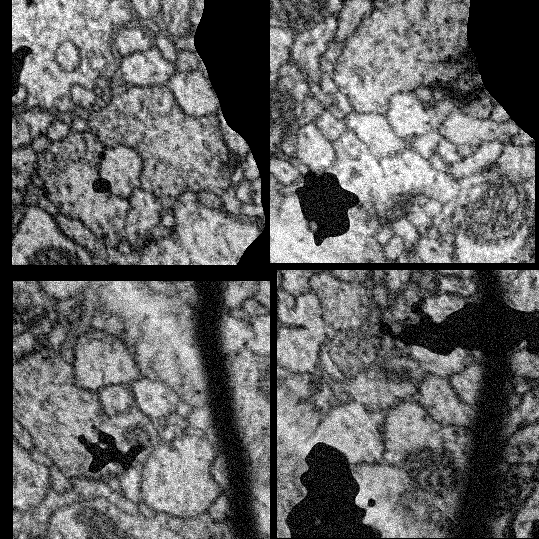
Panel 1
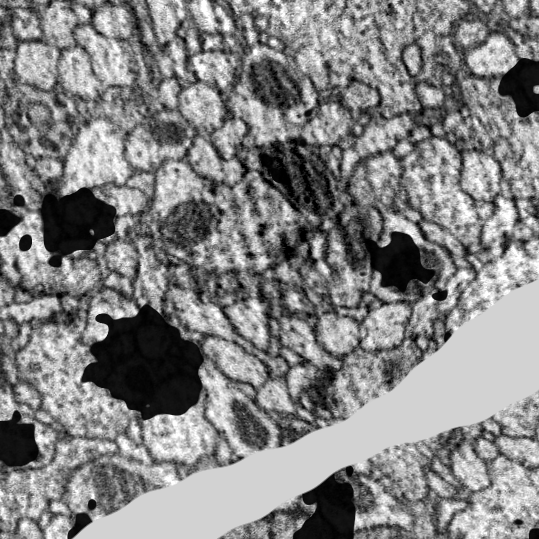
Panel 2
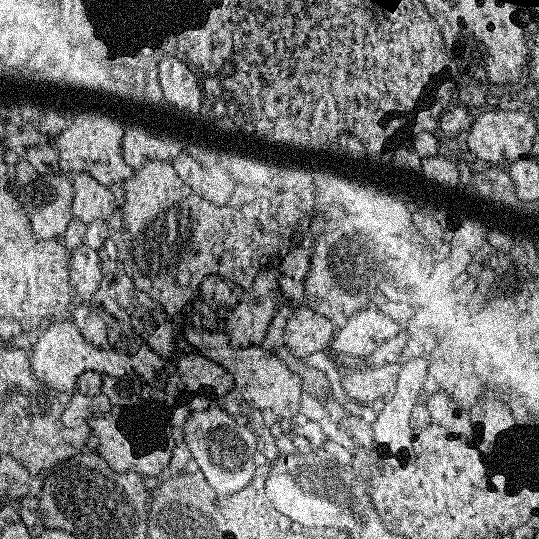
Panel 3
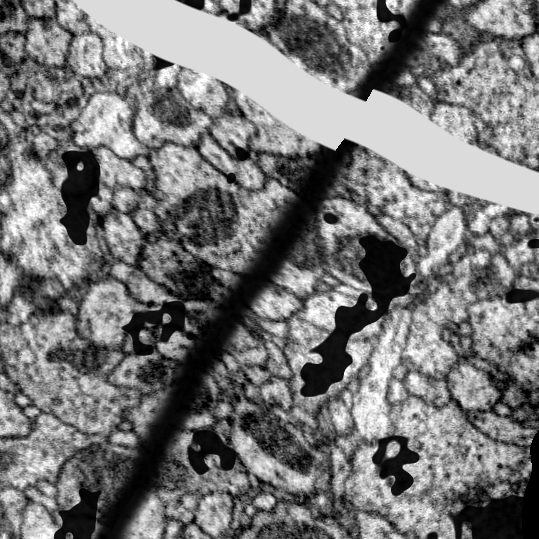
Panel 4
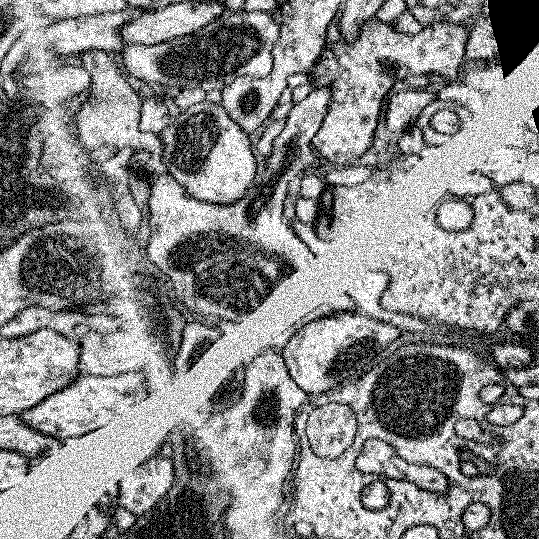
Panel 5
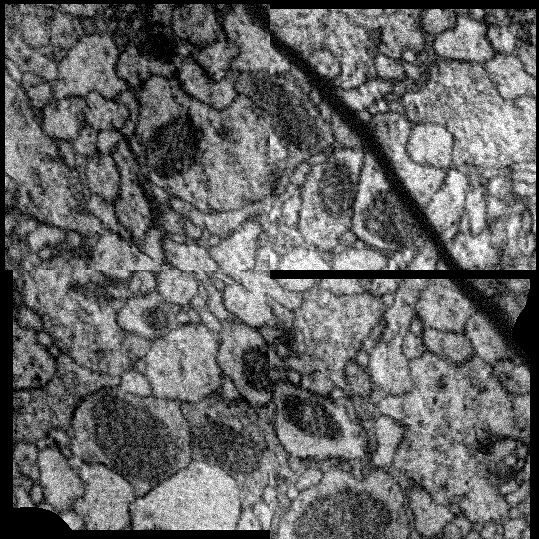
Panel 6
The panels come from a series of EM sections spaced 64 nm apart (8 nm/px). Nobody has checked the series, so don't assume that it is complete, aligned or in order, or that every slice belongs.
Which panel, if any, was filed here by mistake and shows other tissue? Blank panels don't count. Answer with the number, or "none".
5

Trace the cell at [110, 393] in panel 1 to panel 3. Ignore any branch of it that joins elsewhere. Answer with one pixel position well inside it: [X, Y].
[90, 383]

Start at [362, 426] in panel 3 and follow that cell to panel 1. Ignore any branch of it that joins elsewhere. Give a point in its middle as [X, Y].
[284, 171]

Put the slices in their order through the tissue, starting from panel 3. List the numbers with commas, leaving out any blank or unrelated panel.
3, 4, 6, 2, 1

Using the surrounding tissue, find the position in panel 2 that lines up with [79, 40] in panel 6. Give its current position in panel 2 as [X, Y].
[85, 123]

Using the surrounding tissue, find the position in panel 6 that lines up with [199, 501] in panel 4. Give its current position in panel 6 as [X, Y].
[269, 479]

